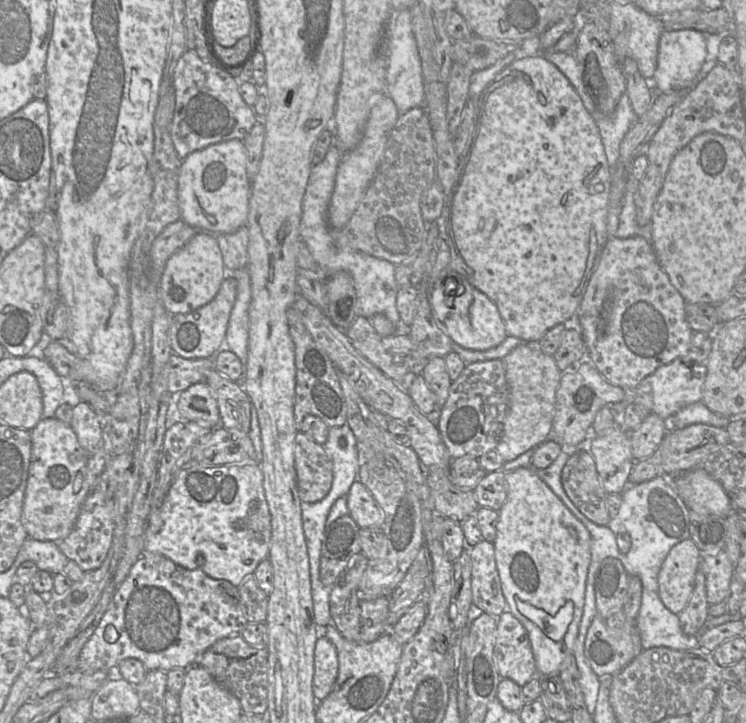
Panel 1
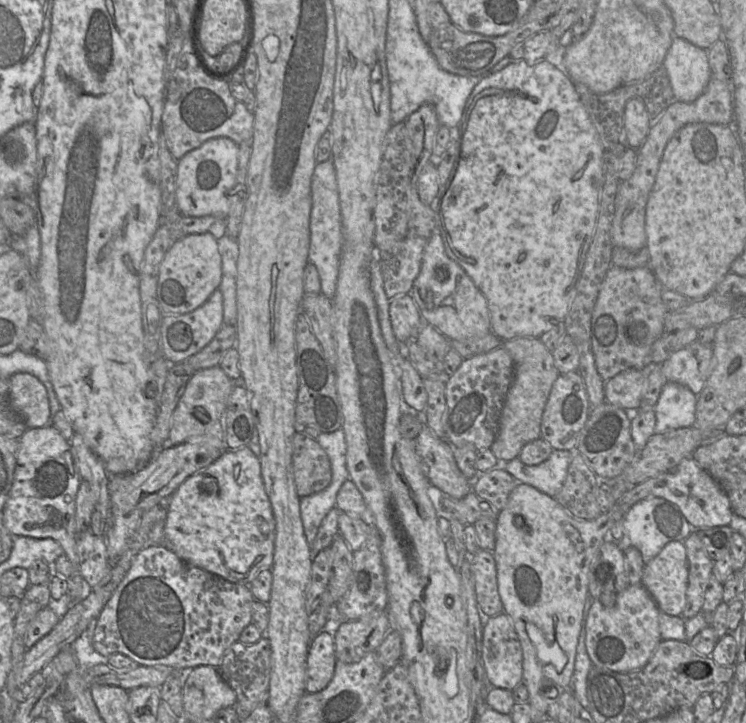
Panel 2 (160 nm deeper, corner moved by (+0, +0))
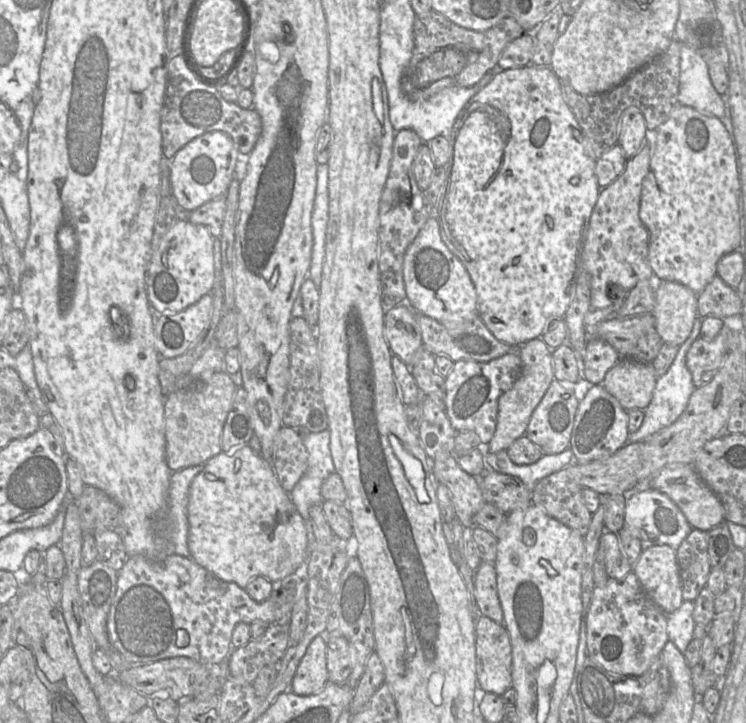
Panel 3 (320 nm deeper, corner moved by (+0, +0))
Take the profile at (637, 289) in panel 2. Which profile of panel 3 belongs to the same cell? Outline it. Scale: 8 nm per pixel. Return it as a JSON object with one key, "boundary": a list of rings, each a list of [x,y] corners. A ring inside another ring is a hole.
{"boundary":[[[591,338],[586,344],[582,378],[590,385],[603,385],[606,373],[620,360],[620,355],[608,342]]]}

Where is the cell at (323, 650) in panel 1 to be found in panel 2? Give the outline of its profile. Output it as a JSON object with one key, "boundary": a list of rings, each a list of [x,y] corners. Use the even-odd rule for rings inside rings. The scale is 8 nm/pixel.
{"boundary":[[[320,631],[309,646],[306,662],[306,693],[316,693],[330,683],[336,666],[334,634]]]}

